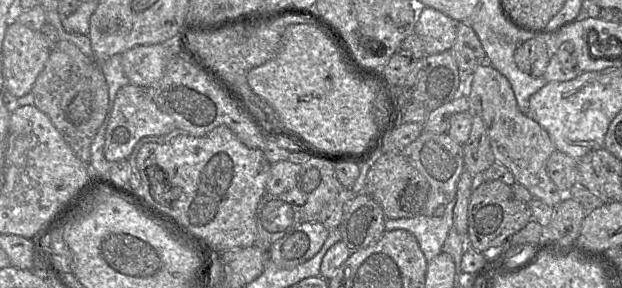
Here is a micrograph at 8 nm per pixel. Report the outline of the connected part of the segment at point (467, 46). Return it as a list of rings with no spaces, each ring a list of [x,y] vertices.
[[[462,22],[456,24],[456,38],[450,49],[458,69],[464,77],[487,62],[485,51],[474,30]]]

